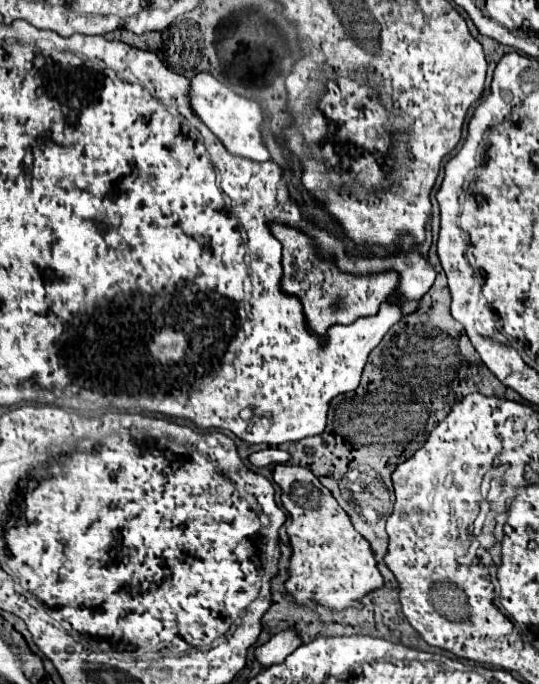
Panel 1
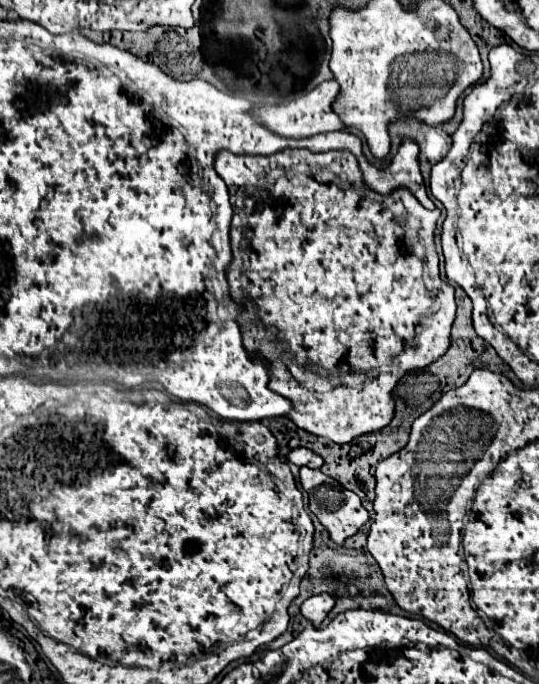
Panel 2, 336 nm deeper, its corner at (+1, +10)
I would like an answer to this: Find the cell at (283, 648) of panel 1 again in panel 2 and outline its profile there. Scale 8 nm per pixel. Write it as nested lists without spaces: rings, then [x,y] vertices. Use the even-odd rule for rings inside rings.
[[[319,593],[309,597],[303,605],[301,605],[301,615],[313,623],[313,627],[321,627],[325,615],[331,611],[331,607],[335,605],[335,597],[329,593]]]

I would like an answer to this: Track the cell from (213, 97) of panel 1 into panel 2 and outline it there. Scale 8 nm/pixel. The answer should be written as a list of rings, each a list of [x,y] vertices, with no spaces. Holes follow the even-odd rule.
[[[331,79],[331,81],[325,81],[325,83],[317,85],[315,89],[307,91],[307,93],[303,93],[301,97],[297,97],[289,103],[283,103],[283,105],[255,103],[251,113],[261,125],[267,125],[267,129],[271,133],[287,137],[287,139],[305,139],[305,137],[319,135],[319,133],[325,133],[325,131],[339,131],[345,125],[341,123],[341,119],[331,109],[331,103],[333,103],[337,91],[339,91],[339,85],[337,85],[335,79]]]

